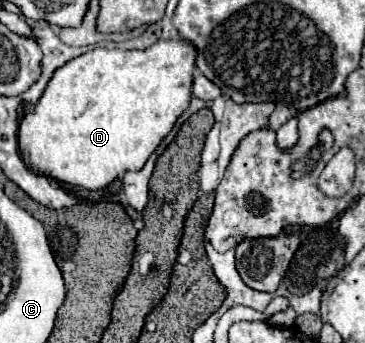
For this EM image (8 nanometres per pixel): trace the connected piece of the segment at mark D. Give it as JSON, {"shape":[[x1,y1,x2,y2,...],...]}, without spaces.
{"shape":[[160,39,146,49,132,51,98,47,72,59,54,73,34,113,24,115,18,135,22,157,30,161,28,165,40,175,86,189,102,189,112,183,118,173,142,169,160,141,172,131,176,119,188,109,194,67,196,49,186,39]]}

